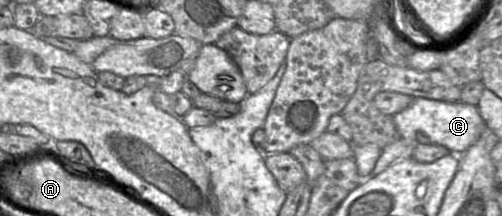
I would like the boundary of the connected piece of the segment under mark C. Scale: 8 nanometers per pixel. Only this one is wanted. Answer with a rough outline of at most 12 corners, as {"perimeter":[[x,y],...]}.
{"perimeter":[[415,97],[392,117],[400,137],[457,155],[486,128],[477,106]]}

